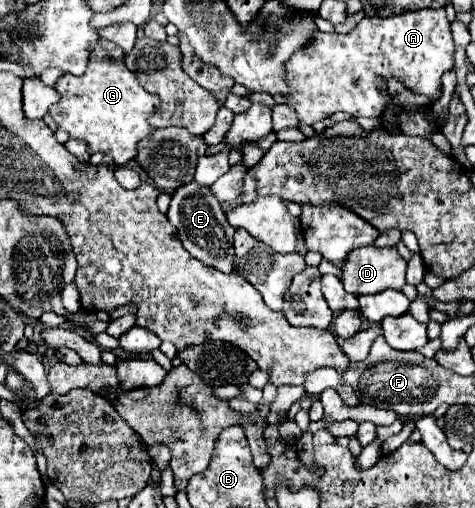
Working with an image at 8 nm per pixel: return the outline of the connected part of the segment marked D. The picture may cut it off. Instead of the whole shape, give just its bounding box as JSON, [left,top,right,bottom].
[343,246,407,294]

